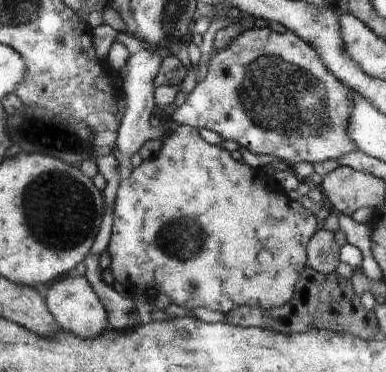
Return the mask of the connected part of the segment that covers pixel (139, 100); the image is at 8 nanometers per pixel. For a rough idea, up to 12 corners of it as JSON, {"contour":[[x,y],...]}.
{"contour":[[145,47],[120,73],[128,109],[117,147],[132,158],[163,128],[150,124],[156,110],[153,81],[168,49]]}

